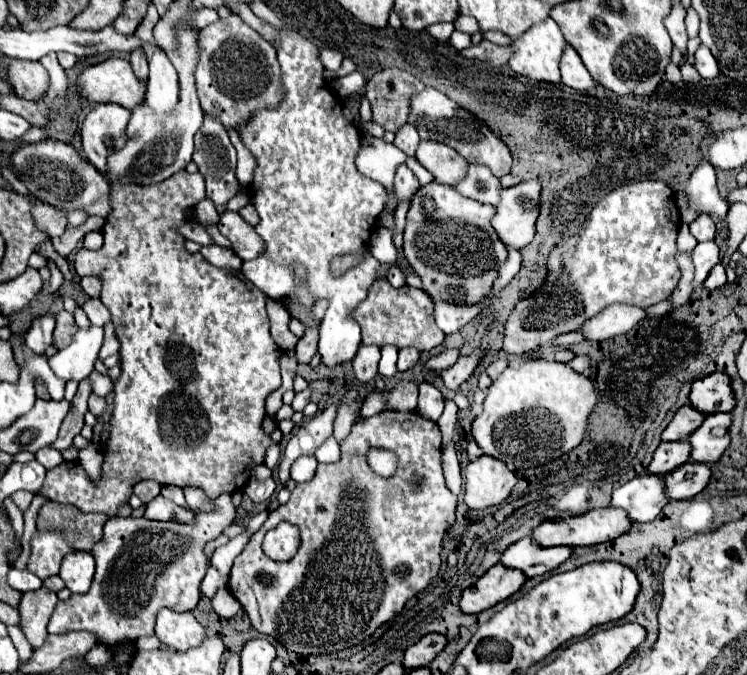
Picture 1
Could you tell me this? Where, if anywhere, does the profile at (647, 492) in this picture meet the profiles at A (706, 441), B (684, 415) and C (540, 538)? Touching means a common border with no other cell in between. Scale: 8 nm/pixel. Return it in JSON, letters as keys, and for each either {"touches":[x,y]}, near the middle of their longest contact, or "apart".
{"A":"apart","B":"apart","C":{"touches":[623,511]}}

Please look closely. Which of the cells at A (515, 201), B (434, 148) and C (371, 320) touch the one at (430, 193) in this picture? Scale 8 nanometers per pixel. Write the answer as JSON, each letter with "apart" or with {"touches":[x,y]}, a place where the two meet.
{"A":{"touches":[495,230]},"B":{"touches":[442,183]},"C":{"touches":[428,294]}}

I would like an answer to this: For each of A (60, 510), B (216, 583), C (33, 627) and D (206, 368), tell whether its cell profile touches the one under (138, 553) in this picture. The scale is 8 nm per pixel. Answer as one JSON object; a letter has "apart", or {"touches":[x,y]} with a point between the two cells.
{"A":{"touches":[102,534]},"B":{"touches":[203,578]},"C":{"touches":[50,617]},"D":{"touches":[222,493]}}

